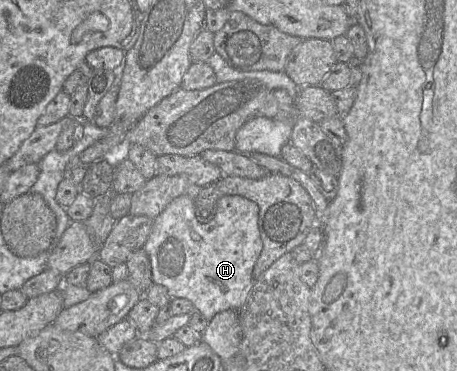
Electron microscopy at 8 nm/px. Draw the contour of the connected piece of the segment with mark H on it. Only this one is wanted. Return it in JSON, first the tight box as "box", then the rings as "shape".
{"box":[143,190,263,321],"shape":[[[193,190],[187,194],[177,197],[164,209],[161,214],[159,214],[155,219],[153,219],[151,233],[143,247],[149,257],[149,261],[151,264],[152,282],[154,284],[164,286],[167,289],[171,299],[184,298],[189,300],[194,306],[194,311],[200,312],[208,321],[210,321],[219,312],[228,309],[239,310],[239,308],[245,302],[254,283],[253,269],[263,248],[263,243],[260,237],[260,231],[258,226],[258,220],[259,206],[255,202],[239,195],[226,195],[216,202],[216,213],[214,217],[208,223],[203,224],[200,223],[195,216]]]}

